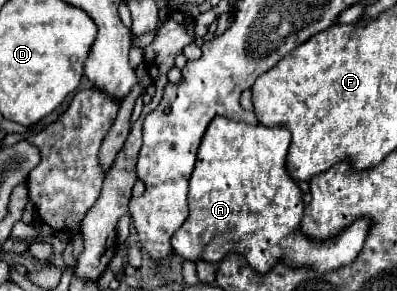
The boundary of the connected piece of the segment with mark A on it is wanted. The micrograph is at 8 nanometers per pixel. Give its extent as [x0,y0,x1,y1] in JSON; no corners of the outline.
[172,117,370,275]

